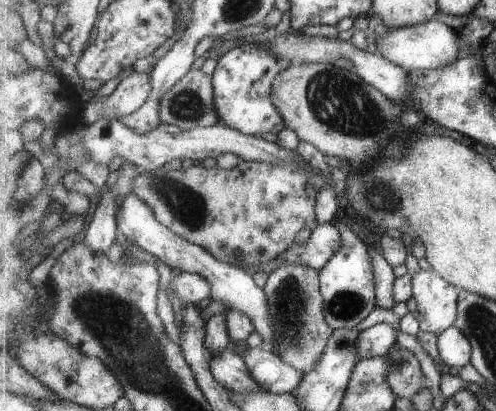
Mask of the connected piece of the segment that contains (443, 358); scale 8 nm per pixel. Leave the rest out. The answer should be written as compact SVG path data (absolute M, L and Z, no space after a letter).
M456 324L438 338L439 359L442 368L465 368L472 364L473 343Z

